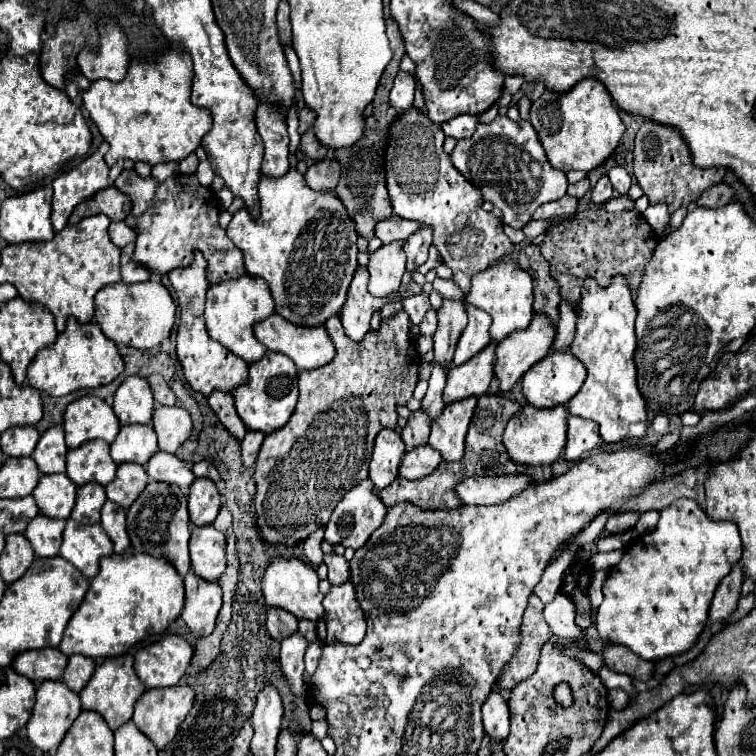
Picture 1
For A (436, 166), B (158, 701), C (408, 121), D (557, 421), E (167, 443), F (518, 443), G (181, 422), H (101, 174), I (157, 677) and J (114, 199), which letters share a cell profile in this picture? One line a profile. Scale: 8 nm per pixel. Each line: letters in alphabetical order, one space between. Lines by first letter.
A C
B
D F
E G
H
I
J

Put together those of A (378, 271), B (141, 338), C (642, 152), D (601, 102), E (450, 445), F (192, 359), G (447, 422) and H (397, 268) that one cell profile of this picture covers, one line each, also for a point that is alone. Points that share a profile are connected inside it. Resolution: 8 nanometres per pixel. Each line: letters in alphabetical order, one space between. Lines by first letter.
A H
B
C
D
E G
F

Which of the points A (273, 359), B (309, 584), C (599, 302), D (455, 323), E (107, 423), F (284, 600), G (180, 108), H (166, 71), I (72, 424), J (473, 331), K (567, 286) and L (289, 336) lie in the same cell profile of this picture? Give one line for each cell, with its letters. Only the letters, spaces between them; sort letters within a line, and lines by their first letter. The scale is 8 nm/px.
A
B F
C
D
E I
G H
J
K
L

